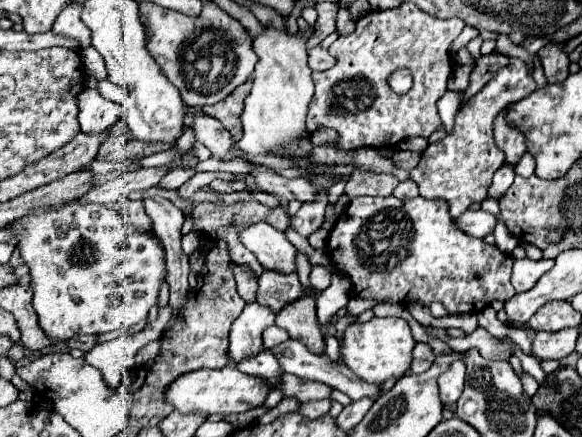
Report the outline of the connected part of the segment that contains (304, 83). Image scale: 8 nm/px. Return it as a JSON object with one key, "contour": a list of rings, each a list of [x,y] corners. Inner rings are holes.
{"contour":[[[266,27],[266,31],[252,43],[260,61],[256,63],[254,85],[240,115],[244,137],[238,141],[238,147],[250,157],[272,153],[278,157],[294,155],[302,141],[310,137],[306,115],[314,97],[314,83],[304,43],[302,37],[290,37],[284,29],[274,27]]]}

